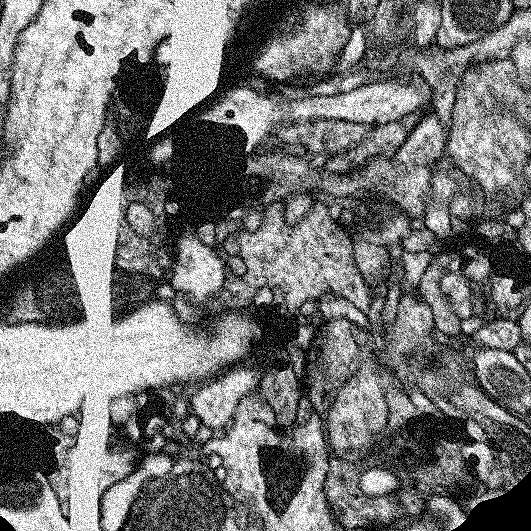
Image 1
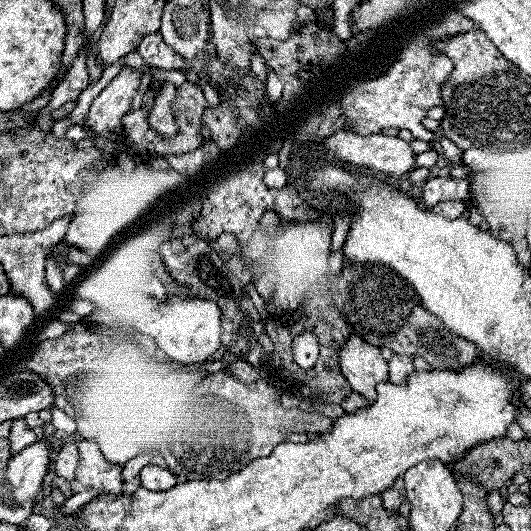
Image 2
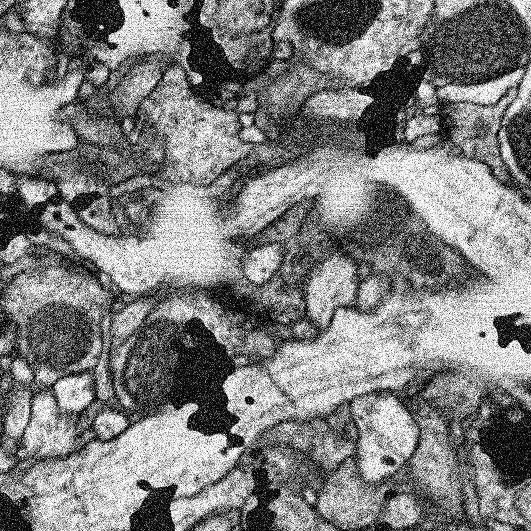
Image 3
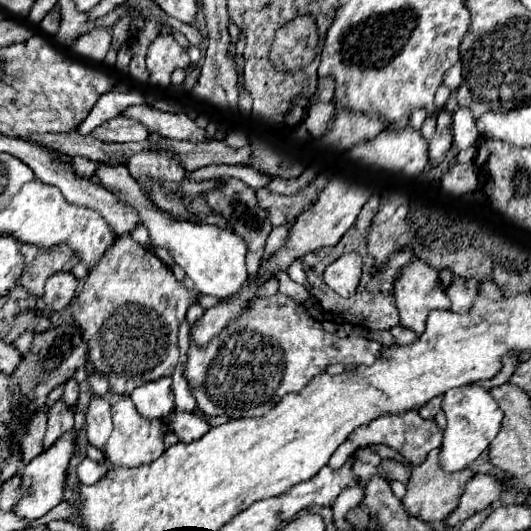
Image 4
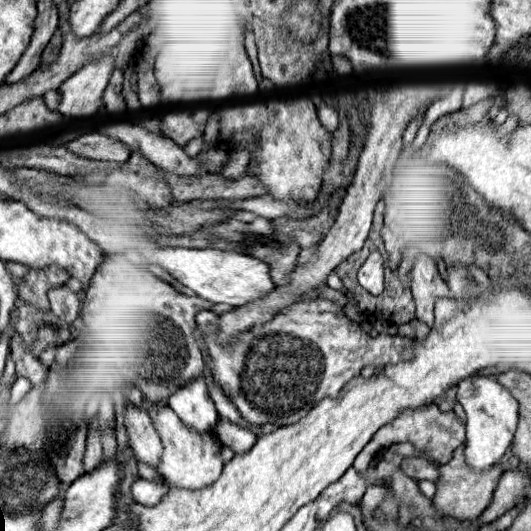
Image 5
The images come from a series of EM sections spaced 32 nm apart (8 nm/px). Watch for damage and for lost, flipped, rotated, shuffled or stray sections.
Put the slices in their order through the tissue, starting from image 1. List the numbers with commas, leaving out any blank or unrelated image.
1, 2, 3, 4, 5

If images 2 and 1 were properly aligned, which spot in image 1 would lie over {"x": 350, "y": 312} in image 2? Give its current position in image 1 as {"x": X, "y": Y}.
{"x": 121, "y": 277}

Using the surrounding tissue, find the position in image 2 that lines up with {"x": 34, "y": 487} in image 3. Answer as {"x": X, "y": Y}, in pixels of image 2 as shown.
{"x": 91, "y": 523}

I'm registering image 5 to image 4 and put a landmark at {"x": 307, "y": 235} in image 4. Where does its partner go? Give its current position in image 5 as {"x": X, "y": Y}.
{"x": 338, "y": 246}

